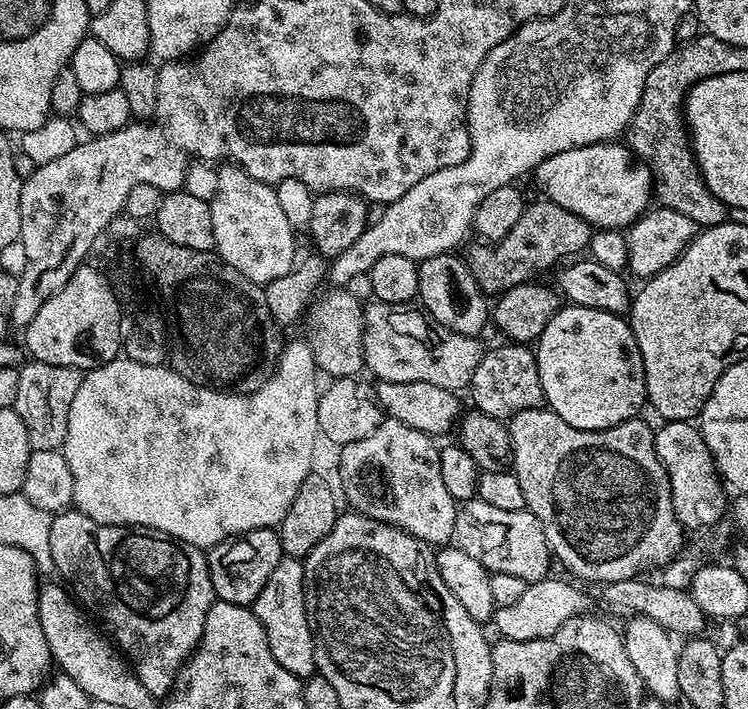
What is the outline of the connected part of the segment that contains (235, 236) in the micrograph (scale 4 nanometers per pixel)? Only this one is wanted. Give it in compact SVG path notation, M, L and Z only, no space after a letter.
M228 162L216 176L216 197L211 197L210 218L214 222L215 255L225 260L250 282L266 285L291 272L297 263L296 236L288 212L273 185L250 178L246 170Z

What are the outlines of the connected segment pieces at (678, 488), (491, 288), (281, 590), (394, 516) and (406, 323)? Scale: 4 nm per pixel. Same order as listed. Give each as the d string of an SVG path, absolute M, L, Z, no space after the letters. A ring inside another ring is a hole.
M666 420L655 429L656 453L668 475L674 514L686 530L692 528L711 529L725 519L730 508L730 496L724 493L722 479L710 446L706 446L704 435L692 420Z
M540 198L537 204L529 203L525 207L518 222L515 222L514 228L503 238L495 242L477 242L478 244L466 253L468 268L474 274L478 286L484 293L501 294L519 284L535 281L542 277L540 275L547 268L554 267L553 269L555 269L561 262L579 257L587 249L593 231L592 225L586 223L582 218L578 218L578 214L570 214L570 210L562 210L562 206L558 206L552 200Z
M297 557L279 560L266 586L252 605L253 612L266 630L267 644L274 660L284 670L289 670L301 680L308 679L316 672L312 635L305 614L304 565Z
M384 418L374 434L343 445L339 452L338 488L351 511L363 516L371 513L377 520L409 532L421 544L444 546L453 539L458 502L450 498L442 483L440 448L433 437L406 426L406 422ZM372 479L384 489L368 500L368 483Z
M376 300L364 304L364 362L376 380L430 382L453 390L467 389L486 351L480 342L475 336L446 330L415 303L387 304Z

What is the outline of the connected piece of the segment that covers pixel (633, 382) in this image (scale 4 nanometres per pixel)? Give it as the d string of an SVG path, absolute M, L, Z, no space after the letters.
M560 306L535 341L534 351L547 407L556 412L562 422L570 422L570 426L578 426L578 430L602 430L641 415L640 407L646 404L642 354L631 323L623 315L597 308Z

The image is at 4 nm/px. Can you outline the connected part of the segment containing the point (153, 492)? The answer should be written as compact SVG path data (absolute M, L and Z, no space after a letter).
M307 339L292 340L283 345L280 360L276 369L264 385L247 394L238 392L217 392L214 388L203 388L186 378L182 378L171 367L160 364L143 364L137 360L117 358L106 362L101 368L90 368L84 372L82 382L78 386L78 394L74 394L74 402L70 402L70 418L66 426L66 438L62 449L66 462L70 462L70 474L74 474L75 511L94 518L94 522L103 524L123 524L137 530L151 530L165 537L181 540L184 544L193 544L195 548L210 550L216 544L229 540L232 536L240 536L255 528L276 528L286 518L286 510L290 510L290 502L294 502L294 494L298 494L298 486L313 471L312 459L316 456L316 440L320 436L318 426L318 402L321 389L316 388L318 369Z

